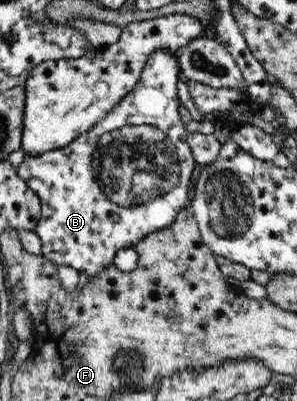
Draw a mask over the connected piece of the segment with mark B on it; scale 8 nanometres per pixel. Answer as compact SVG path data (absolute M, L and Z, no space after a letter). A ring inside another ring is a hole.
M155 52L148 59L135 88L126 94L95 127L92 127L87 133L82 133L70 145L66 145L62 149L46 151L46 153L42 153L42 155L36 157L26 157L16 168L20 179L23 179L26 185L32 191L35 191L41 203L41 214L39 215L38 223L36 223L36 229L34 231L40 236L40 240L42 240L42 255L52 258L58 265L68 264L78 272L85 271L92 278L94 275L98 275L104 267L108 267L107 265L113 261L116 253L120 249L127 247L133 248L141 237L144 237L148 232L158 231L159 228L169 226L182 208L188 208L198 165L196 158L194 158L194 153L190 149L186 125L182 121L182 118L180 118L180 113L178 112L180 111L180 100L176 94L176 85L182 79L177 57L174 57L173 53L170 52Z

